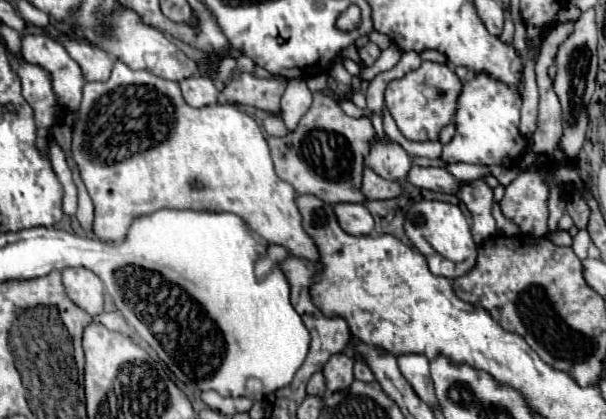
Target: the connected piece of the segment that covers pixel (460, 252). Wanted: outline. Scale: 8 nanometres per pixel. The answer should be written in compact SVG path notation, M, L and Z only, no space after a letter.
M438 200L416 202L406 214L404 230L412 246L418 248L422 256L426 256L428 266L436 276L446 276L448 280L454 280L470 272L470 268L474 268L476 244L472 240L468 220L458 206L448 202L438 202Z

